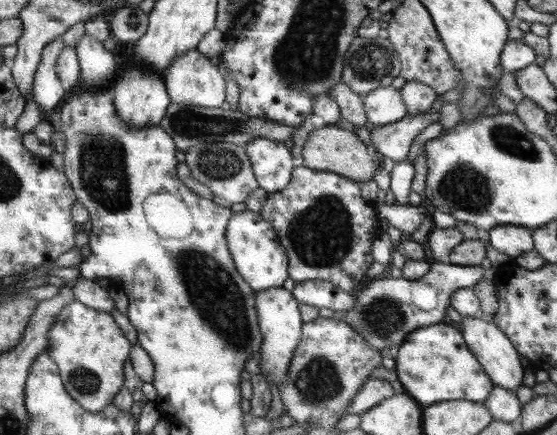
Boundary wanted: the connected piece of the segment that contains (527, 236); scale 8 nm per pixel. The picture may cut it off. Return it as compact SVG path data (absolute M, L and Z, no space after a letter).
M503 225L496 226L487 232L490 247L510 256L512 259L518 257L521 253L535 249L533 230L514 225Z

